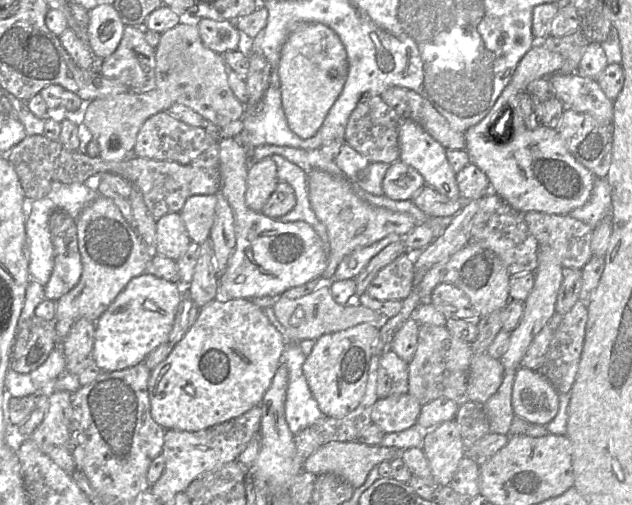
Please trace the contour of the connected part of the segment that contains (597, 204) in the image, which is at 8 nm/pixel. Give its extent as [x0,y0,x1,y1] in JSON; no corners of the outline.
[568,178,611,228]

